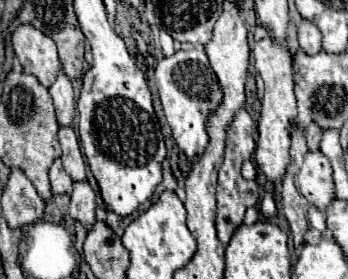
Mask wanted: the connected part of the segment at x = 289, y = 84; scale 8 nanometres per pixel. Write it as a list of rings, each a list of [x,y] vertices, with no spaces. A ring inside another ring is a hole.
[[[265,37],[263,41],[255,43],[253,49],[255,57],[255,67],[263,77],[265,83],[265,93],[263,93],[263,105],[261,105],[261,115],[259,115],[259,139],[257,139],[257,149],[255,149],[255,163],[261,175],[273,183],[279,185],[283,183],[285,171],[289,167],[289,147],[291,147],[291,135],[289,129],[297,119],[297,99],[293,93],[293,75],[291,75],[291,55],[289,49],[279,49],[271,37]]]

